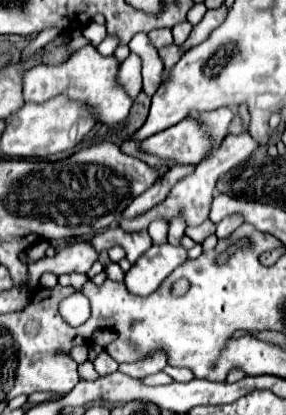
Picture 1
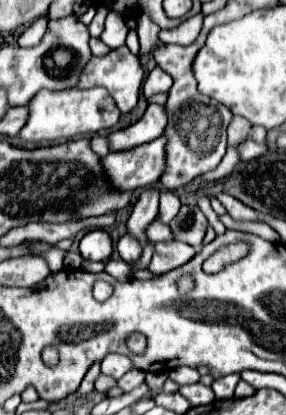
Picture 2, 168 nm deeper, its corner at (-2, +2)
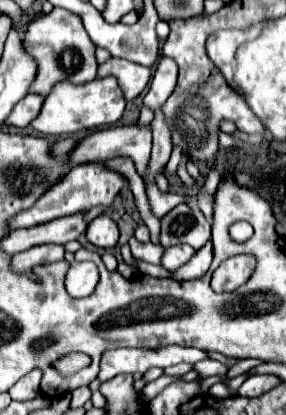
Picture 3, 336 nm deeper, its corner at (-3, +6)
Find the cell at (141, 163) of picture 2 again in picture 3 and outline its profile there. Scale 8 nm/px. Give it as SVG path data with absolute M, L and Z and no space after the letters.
M102 163L76 165L58 183L54 183L48 189L48 193L44 193L30 209L24 209L16 217L12 217L8 221L8 229L16 231L16 229L22 229L22 227L34 227L34 225L64 217L64 215L72 215L72 213L78 213L78 211L88 211L88 209L92 209L96 205L112 205L112 201L116 199L122 183L124 183L122 175L102 167Z

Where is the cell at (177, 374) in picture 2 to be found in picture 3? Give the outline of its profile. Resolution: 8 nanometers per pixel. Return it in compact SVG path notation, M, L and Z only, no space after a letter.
M204 359L200 363L194 365L194 369L198 371L200 377L210 377L210 375L226 375L228 373L228 365L226 363L220 363L220 361L210 361L210 359Z

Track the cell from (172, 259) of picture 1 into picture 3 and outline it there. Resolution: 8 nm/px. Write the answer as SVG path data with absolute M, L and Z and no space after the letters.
M176 245L172 249L166 249L164 251L164 257L162 257L162 265L170 271L176 271L178 267L182 267L184 263L190 261L194 249L190 245Z

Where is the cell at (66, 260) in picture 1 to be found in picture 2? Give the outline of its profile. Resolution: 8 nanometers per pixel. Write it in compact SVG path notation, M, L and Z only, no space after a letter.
M95 229L89 231L81 241L79 241L79 253L87 261L107 261L113 251L113 243L109 233Z

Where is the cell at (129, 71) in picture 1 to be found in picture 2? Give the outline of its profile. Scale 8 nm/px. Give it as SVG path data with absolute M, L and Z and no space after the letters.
M147 15L139 17L137 19L137 35L139 35L139 43L141 43L141 49L139 49L139 59L143 61L145 57L151 55L151 51L159 45L159 25L155 25Z

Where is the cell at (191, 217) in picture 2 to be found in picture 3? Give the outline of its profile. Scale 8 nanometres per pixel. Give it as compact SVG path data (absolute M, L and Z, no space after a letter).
M180 203L162 217L160 237L164 249L178 243L188 243L190 247L200 249L210 239L210 223L204 219L198 207Z

